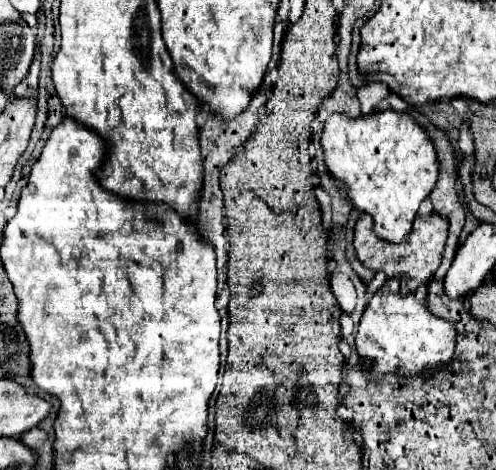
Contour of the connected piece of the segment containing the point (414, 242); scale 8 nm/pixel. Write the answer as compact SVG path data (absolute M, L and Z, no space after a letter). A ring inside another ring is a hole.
M436 212L432 214L418 214L414 220L414 228L412 232L406 236L406 240L402 244L386 244L386 240L378 240L378 236L374 236L374 222L370 220L370 216L360 214L356 228L354 228L354 246L356 246L356 254L358 258L372 270L382 270L386 272L386 276L400 276L402 280L402 290L404 292L416 292L418 286L430 282L430 278L434 276L436 268L440 266L440 258L442 258L442 250L444 250L444 242L448 236L448 220L446 216L436 216Z

